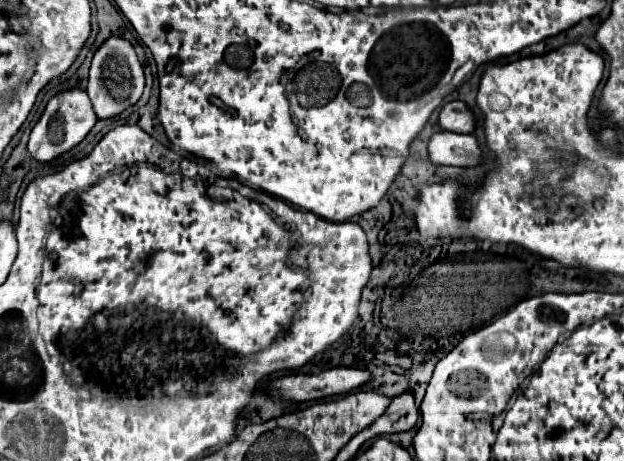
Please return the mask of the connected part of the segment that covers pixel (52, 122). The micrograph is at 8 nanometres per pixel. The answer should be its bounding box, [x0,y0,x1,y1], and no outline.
[27,87,97,163]

